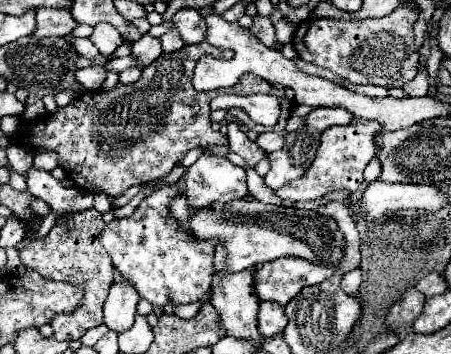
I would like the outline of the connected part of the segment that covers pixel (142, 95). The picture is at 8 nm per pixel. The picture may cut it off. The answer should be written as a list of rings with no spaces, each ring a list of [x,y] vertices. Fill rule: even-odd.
[[[207,42],[197,44],[197,48],[185,46],[177,52],[163,54],[163,58],[143,68],[135,84],[117,84],[109,92],[89,90],[77,96],[73,104],[59,108],[57,114],[21,126],[17,138],[39,152],[59,152],[69,180],[87,192],[119,196],[131,186],[165,178],[191,148],[228,145],[227,137],[211,128],[209,102],[213,98],[199,96],[191,86],[193,68],[201,54],[213,54],[223,60],[233,58],[231,50],[219,50]]]

